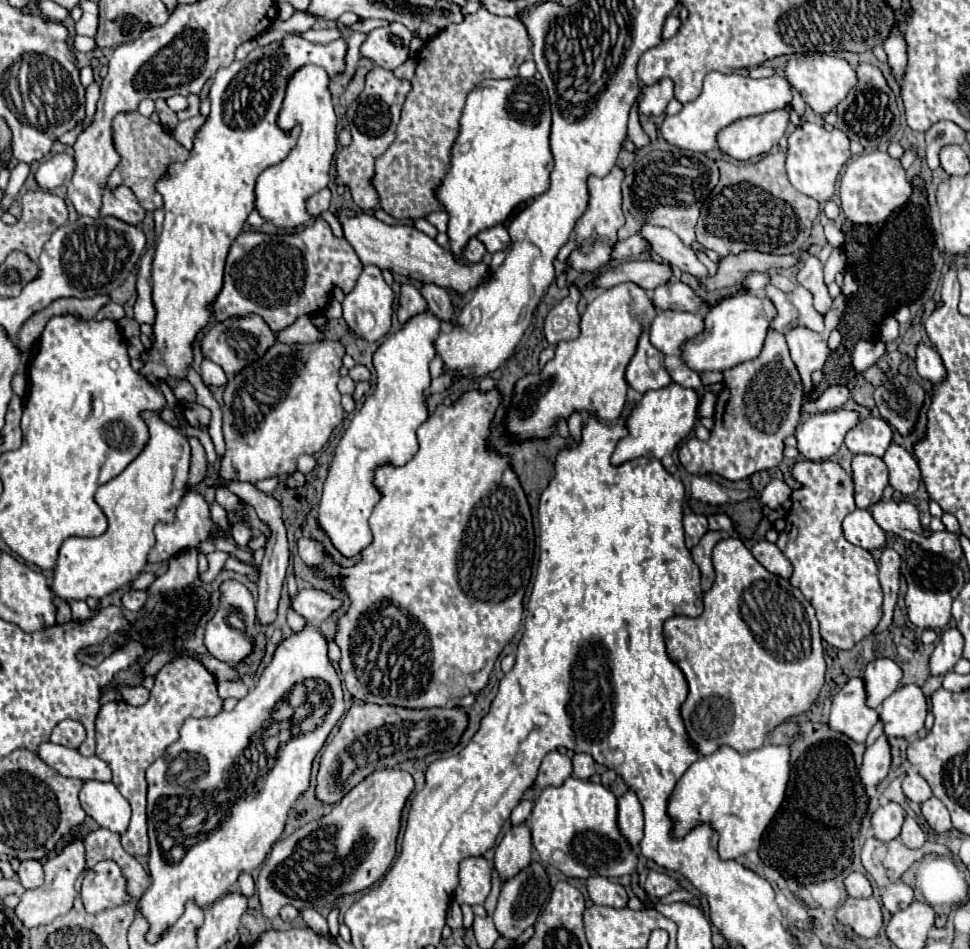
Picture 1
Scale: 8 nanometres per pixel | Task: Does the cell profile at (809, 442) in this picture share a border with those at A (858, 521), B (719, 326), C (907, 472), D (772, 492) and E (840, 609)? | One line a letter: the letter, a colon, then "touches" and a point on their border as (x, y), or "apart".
A: apart
B: apart
C: apart
D: apart
E: touches (813, 460)

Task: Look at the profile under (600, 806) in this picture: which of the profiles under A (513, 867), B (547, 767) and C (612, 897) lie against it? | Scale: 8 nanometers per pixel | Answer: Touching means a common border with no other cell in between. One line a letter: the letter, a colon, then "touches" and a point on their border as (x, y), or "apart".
A: touches (531, 836)
B: touches (556, 786)
C: touches (601, 876)

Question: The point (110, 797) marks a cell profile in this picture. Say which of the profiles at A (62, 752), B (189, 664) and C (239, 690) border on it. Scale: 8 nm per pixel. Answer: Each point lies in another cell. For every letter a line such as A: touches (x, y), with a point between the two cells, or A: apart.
A: touches (97, 780)
B: touches (128, 804)
C: apart

